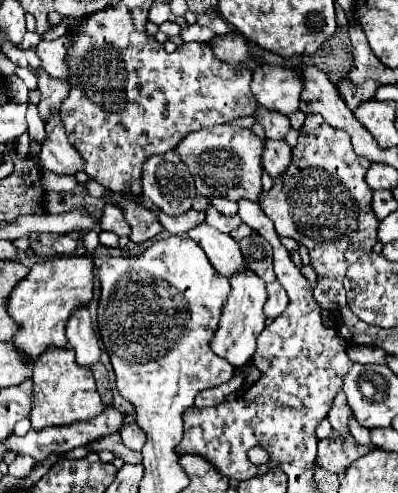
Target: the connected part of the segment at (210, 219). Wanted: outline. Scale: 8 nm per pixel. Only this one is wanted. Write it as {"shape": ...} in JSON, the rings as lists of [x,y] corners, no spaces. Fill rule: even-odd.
{"shape":[[[208,204],[205,208],[206,218],[205,224],[217,228],[219,232],[225,232],[229,234],[231,230],[235,230],[239,224],[241,224],[241,218],[239,216],[227,217],[219,212],[212,204]]]}

